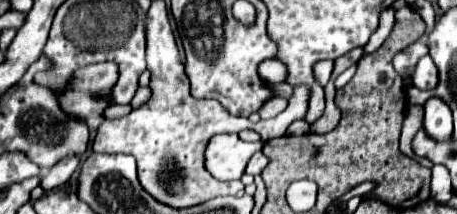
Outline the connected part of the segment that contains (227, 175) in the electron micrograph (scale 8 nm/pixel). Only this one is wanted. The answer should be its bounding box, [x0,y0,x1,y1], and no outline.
[205,134,261,182]

